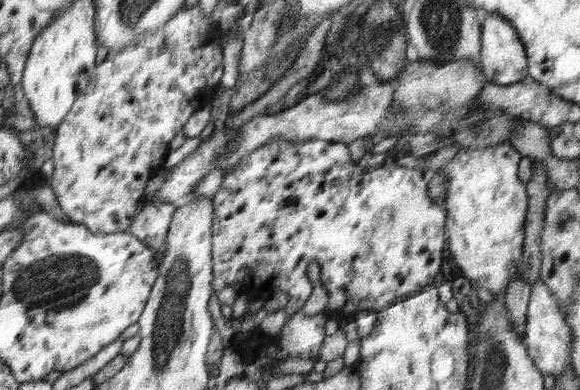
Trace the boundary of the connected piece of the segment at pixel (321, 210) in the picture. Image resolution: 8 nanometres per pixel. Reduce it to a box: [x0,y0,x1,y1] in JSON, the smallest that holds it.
[212,137,445,317]

